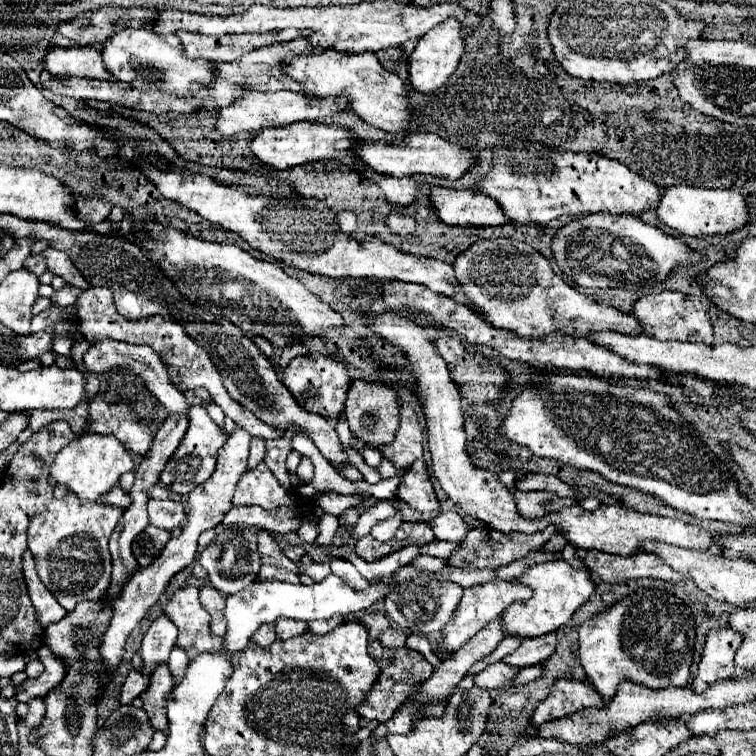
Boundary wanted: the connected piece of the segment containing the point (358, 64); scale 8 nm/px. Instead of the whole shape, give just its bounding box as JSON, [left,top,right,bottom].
[281,48,417,132]

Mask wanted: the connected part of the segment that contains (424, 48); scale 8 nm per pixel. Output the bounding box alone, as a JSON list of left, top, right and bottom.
[409,18,465,92]

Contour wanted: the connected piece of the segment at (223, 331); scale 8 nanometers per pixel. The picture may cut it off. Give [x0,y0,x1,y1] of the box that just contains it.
[181,320,347,466]

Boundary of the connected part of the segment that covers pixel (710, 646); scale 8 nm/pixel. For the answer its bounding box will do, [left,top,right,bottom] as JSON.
[689,628,741,692]

